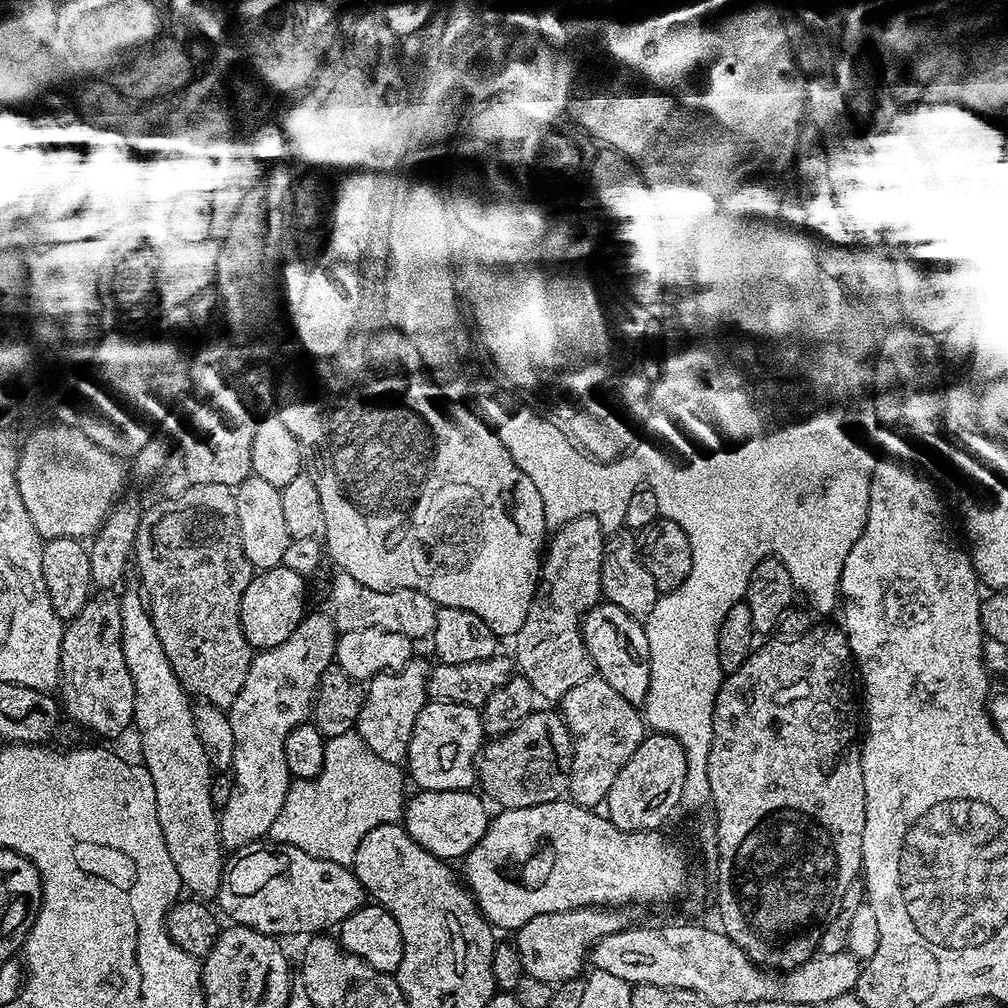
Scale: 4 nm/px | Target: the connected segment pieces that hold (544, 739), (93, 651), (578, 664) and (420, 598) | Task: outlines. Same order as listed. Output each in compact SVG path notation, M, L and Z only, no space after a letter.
M534 710L522 722L518 722L510 731L489 739L483 745L478 757L478 784L484 787L483 795L489 801L497 800L501 809L542 806L542 802L554 802L567 793L574 755L574 737L566 726L559 711L540 712Z
M100 592L89 597L82 613L65 625L62 654L60 655L60 683L58 698L61 709L72 720L100 736L116 736L130 728L135 712L135 688L126 667L122 650L122 614L120 599L110 592Z
M579 516L563 524L551 537L526 622L522 622L514 637L515 667L534 686L537 697L558 702L593 675L594 665L584 645L582 617L602 600L600 571L605 539L602 526L593 516Z
M337 571L335 575L336 577L332 580L332 608L330 607L330 615L333 624L336 626L337 633L358 630L362 626L360 620L355 620L348 613L348 600L356 600L360 595L364 595L360 600L360 608L362 611L369 612L372 615L371 623L375 627L385 628L391 632L409 636L413 642L420 642L423 636L424 639L431 637L438 605L426 594L409 588L399 588L389 592L368 592L365 594L366 590L362 585L357 584L355 580L348 579L346 573Z

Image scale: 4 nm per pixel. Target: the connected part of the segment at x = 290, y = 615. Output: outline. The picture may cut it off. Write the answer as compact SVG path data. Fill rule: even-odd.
M283 566L260 570L253 575L250 586L246 586L246 594L242 594L240 607L240 625L253 649L273 648L296 632L296 627L306 615L304 584L305 577Z

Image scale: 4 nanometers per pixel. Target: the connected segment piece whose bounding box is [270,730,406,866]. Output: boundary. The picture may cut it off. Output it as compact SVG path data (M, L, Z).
M355 730L329 736L324 741L322 770L313 780L300 778L289 783L286 800L270 831L271 839L277 844L294 846L314 858L338 862L345 866L351 865L358 850L358 842L362 842L362 838L366 838L366 834L374 830L374 826L394 824L403 817L406 803L404 780L406 784L401 765L378 758L378 754L374 754L370 746L366 746L366 742Z

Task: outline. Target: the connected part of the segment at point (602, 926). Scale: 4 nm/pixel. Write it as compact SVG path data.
M593 906L554 914L538 914L538 918L530 918L530 922L514 932L514 943L520 951L524 975L553 986L574 979L580 971L585 971L592 947L606 938L606 934L614 934L626 927L626 920L620 912L623 911L616 906Z

